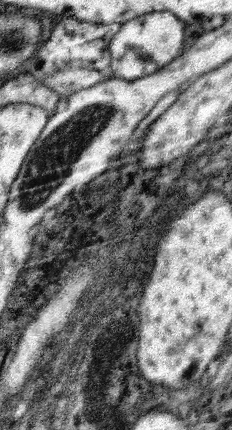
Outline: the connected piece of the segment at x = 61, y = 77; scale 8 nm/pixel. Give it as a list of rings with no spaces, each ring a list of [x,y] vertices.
[[[78,66],[77,68],[70,68],[69,70],[58,70],[41,81],[43,81],[48,88],[65,96],[95,86],[99,84],[99,81],[103,82],[107,79],[107,74],[103,74],[102,71],[85,69]]]

